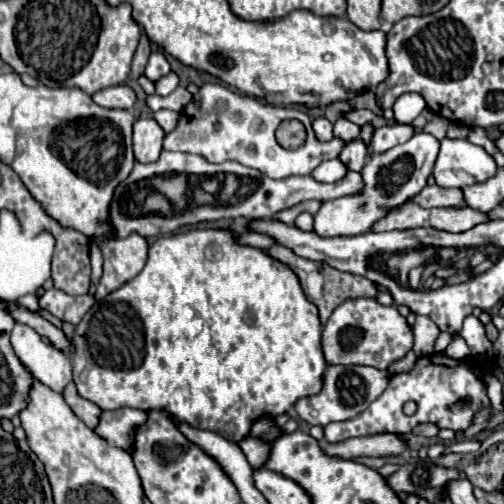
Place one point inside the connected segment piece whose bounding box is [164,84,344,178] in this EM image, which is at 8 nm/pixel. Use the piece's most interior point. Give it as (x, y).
(219, 125)

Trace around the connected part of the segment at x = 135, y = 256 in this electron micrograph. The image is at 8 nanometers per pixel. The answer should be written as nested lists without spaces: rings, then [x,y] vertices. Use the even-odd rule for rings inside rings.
[[[130,234],[122,240],[102,238],[98,240],[98,248],[104,256],[104,272],[94,294],[96,301],[102,300],[110,292],[132,280],[144,268],[148,256],[148,244],[138,234]]]

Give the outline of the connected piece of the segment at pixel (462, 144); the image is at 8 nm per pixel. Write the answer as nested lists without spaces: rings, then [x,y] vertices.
[[[444,138],[434,166],[434,180],[440,188],[466,188],[488,180],[498,170],[484,148],[468,140]]]

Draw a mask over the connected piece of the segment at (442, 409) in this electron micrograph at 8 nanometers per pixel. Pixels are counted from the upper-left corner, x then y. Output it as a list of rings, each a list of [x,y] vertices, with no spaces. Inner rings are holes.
[[[432,354],[418,358],[416,366],[408,374],[394,374],[390,378],[390,386],[364,410],[352,420],[344,422],[330,422],[324,426],[324,436],[328,442],[342,442],[354,436],[370,436],[370,434],[410,434],[416,424],[434,422],[440,428],[452,428],[454,432],[466,430],[472,424],[474,412],[482,404],[490,404],[486,396],[486,384],[472,374],[472,358],[468,360],[452,360],[446,354]],[[414,400],[418,410],[414,416],[406,416],[402,412],[404,402]]]

